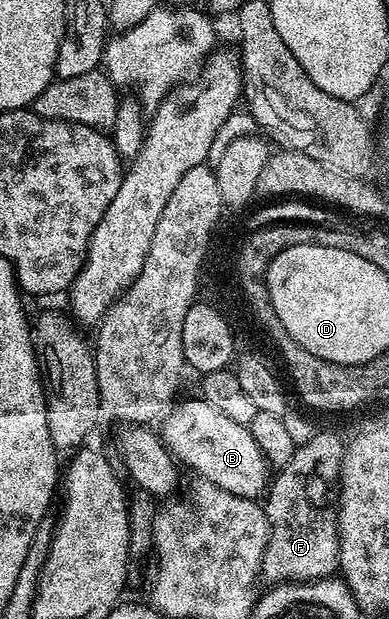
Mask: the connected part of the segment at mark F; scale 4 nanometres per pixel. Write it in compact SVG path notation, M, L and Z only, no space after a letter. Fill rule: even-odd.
M311 433L307 442L297 447L288 460L273 477L269 487L270 499L264 502L270 520L270 539L264 548L262 561L263 579L267 583L315 582L317 578L329 578L339 569L338 565L338 507L336 492L332 488L333 475L337 474L339 445L335 438L322 435L320 438Z

